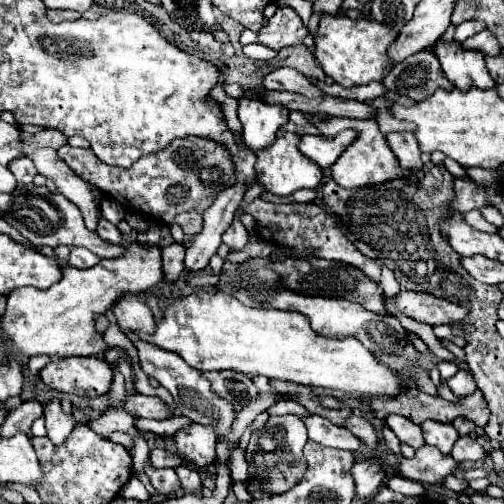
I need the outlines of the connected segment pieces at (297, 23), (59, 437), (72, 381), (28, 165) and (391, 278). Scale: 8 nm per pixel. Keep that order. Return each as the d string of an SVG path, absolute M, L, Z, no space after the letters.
M278 8L274 16L267 21L265 26L262 26L262 30L258 30L258 32L244 30L240 42L242 42L242 46L256 42L256 44L270 46L272 50L280 50L284 46L302 42L306 38L306 34L308 34L308 28L296 14L296 10Z
M52 398L50 402L44 404L44 418L48 428L48 438L52 440L52 444L62 444L76 426L74 414L64 412L58 398Z
M56 358L40 372L40 378L46 386L58 392L94 398L108 394L112 366L104 358Z
M14 158L10 164L8 164L8 168L10 168L10 172L20 180L22 176L36 176L36 168L34 168L34 164L32 164L32 160L30 158Z
M386 266L385 274L381 274L380 285L383 288L384 294L389 298L394 298L401 290L394 273Z

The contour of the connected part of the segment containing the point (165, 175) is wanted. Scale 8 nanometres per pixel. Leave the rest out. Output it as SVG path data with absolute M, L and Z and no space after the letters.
M194 136L174 140L164 150L140 158L130 168L108 166L92 150L72 148L68 144L58 150L58 156L82 180L100 188L124 208L150 214L156 220L176 220L186 236L194 236L202 230L202 214L214 202L216 194L236 184L230 152L212 140Z

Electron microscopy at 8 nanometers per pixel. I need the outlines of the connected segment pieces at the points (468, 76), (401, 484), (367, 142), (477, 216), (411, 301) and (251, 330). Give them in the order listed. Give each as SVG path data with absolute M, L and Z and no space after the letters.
M438 40L434 46L434 54L438 56L442 70L456 88L468 90L470 86L478 88L494 88L494 80L486 70L484 54L480 50L466 50L458 40Z
M392 476L392 478L387 481L386 486L395 492L410 497L421 496L425 491L424 486L419 482L414 482L398 476Z
M328 118L326 122L316 120L316 126L320 128L320 132L324 136L334 136L342 130L356 130L358 138L356 142L352 142L352 146L348 146L340 158L332 164L332 178L342 186L342 188L358 188L358 186L370 186L370 184L382 184L386 180L396 180L396 178L406 178L416 182L414 174L408 170L402 170L398 166L398 160L394 158L394 152L390 150L386 138L382 136L382 132L378 130L378 122L376 120L354 120L354 118Z
M478 210L466 212L464 218L466 218L466 222L470 222L470 226L474 226L476 230L482 230L482 232L496 232L496 226L488 224L488 222L482 218L482 214L480 214Z
M402 290L396 296L396 300L386 300L386 310L390 314L394 308L400 308L406 316L418 322L426 322L430 326L454 324L466 318L466 308L454 302L446 302L446 298L422 292L408 292L408 290Z
M196 292L184 298L170 300L164 308L164 320L156 324L154 336L142 336L142 340L152 342L168 352L176 352L184 358L186 364L192 368L206 372L206 370L236 370L250 376L266 376L276 380L288 380L294 384L306 384L310 388L328 388L328 390L340 390L348 396L396 396L398 392L404 392L406 386L394 370L388 370L388 366L382 366L362 342L356 338L326 338L322 334L316 334L308 318L292 312L292 310L266 310L266 308L248 308L240 304L236 298L230 298L222 292Z

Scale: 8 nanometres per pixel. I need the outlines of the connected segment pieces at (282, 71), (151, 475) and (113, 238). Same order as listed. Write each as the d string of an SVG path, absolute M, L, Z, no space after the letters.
M278 68L278 70L270 72L264 78L264 88L278 90L278 92L294 92L294 94L302 94L306 98L322 96L322 90L318 90L318 86L314 86L310 82L310 78L306 78L304 74L300 74L294 68Z
M152 464L144 466L144 474L158 494L168 494L180 490L180 480L172 468L152 468Z
M100 216L100 222L98 222L96 232L98 232L98 236L100 236L102 240L106 240L106 242L114 242L114 244L120 244L120 242L122 242L120 230L118 230L114 224L106 222L102 216Z

